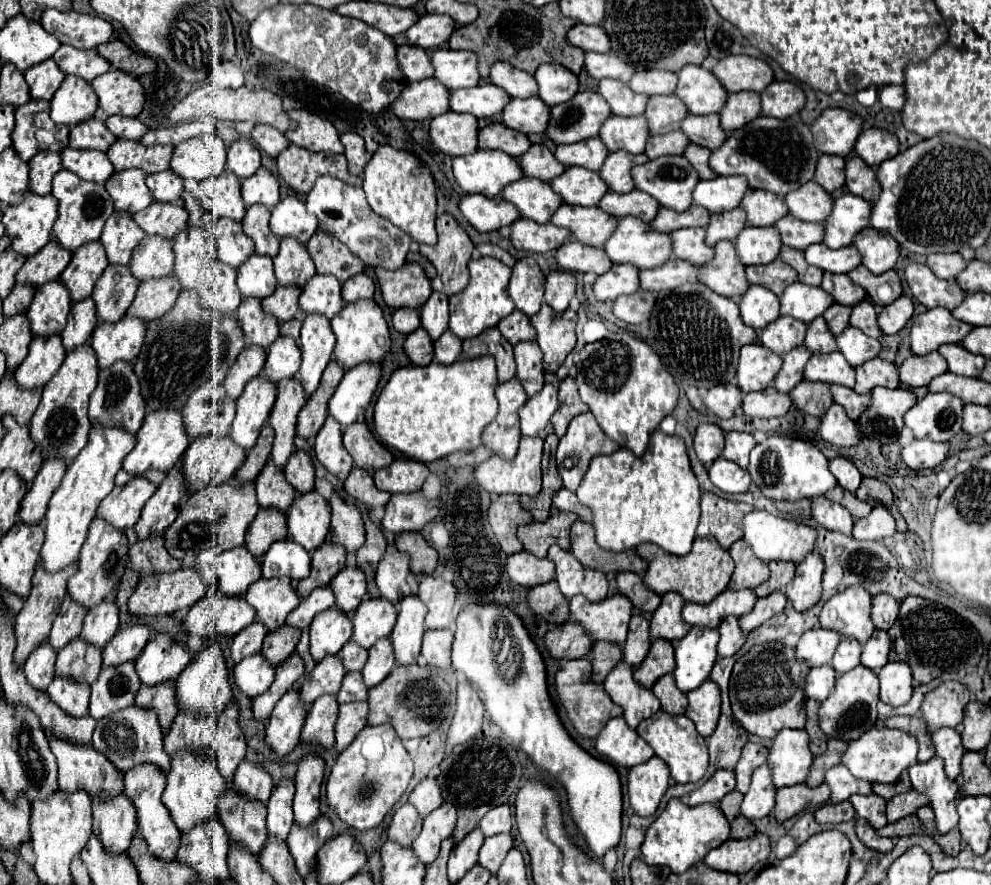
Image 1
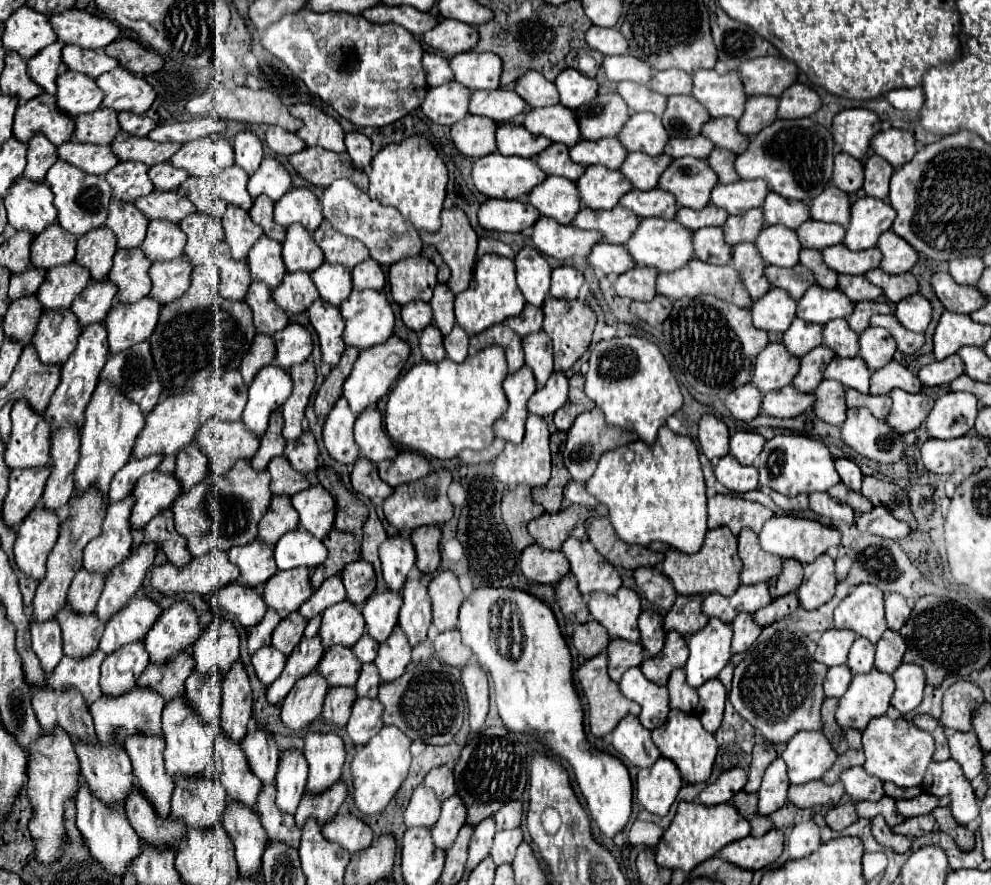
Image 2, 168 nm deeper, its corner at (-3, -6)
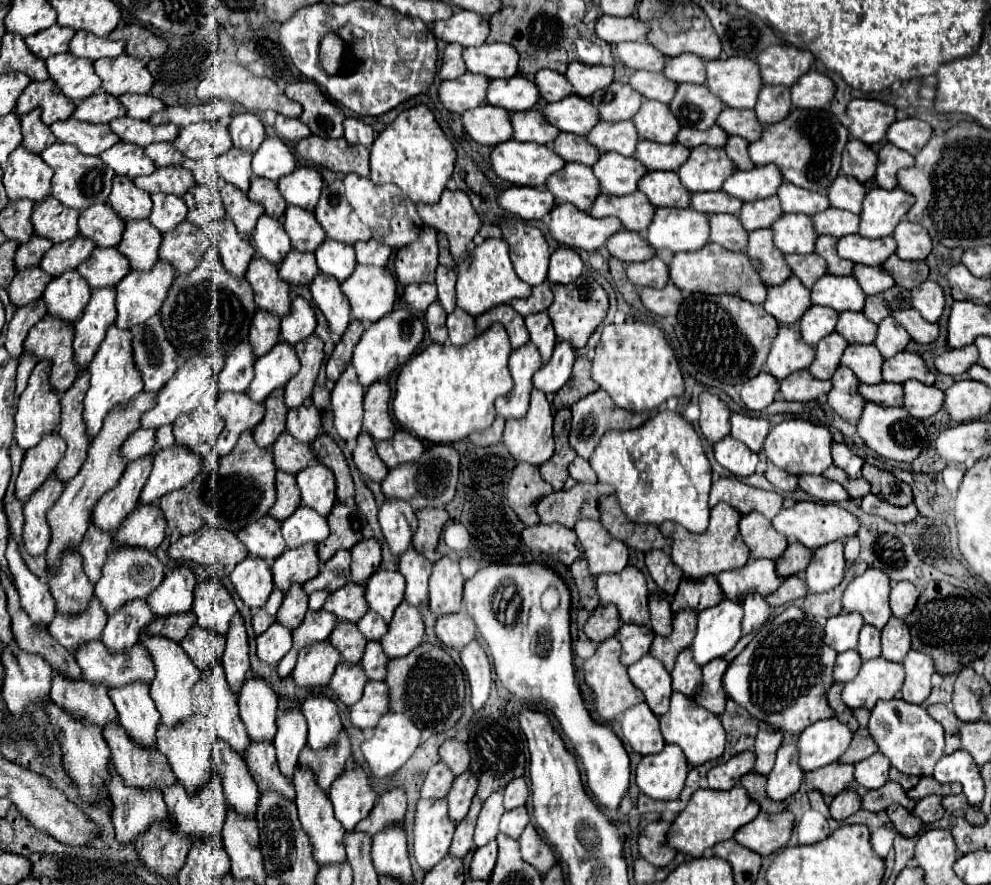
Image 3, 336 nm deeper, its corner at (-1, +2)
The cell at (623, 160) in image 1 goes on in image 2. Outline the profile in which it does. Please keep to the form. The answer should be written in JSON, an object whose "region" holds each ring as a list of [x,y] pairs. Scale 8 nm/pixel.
{"region":[[[628,153],[620,171],[632,181],[634,189],[654,189],[658,185],[660,175],[672,163],[672,157],[662,155],[646,155],[646,153]]]}

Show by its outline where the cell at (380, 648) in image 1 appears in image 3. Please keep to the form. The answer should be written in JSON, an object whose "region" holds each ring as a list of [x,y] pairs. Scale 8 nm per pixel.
{"region":[[[400,603],[388,625],[388,633],[380,639],[380,645],[388,659],[396,659],[416,649],[422,637],[424,637],[424,623],[420,611],[408,603]]]}

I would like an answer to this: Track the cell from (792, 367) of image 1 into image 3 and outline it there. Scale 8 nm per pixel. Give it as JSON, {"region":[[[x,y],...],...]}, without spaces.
{"region":[[[830,333],[828,337],[820,339],[820,343],[816,345],[816,357],[814,357],[812,365],[808,367],[812,377],[830,379],[840,363],[840,357],[842,357],[846,345],[848,343],[838,333]]]}

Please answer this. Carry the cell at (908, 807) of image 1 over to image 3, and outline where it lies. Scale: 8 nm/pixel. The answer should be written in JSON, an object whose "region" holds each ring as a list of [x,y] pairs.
{"region":[[[920,777],[920,783],[906,791],[906,795],[914,801],[920,801],[922,797],[928,797],[928,795],[938,795],[938,797],[946,797],[950,795],[950,785],[940,785],[934,777]]]}

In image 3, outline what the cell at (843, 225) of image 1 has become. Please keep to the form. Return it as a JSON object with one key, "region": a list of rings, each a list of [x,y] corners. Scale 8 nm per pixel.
{"region":[[[898,187],[892,191],[872,189],[864,197],[860,211],[860,229],[858,235],[868,239],[880,239],[892,235],[896,223],[900,223],[914,203],[912,195],[900,191]]]}

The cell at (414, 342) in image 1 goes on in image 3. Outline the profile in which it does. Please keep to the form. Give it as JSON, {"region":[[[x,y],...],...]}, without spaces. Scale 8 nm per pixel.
{"region":[[[434,301],[434,303],[428,307],[428,311],[426,311],[426,315],[424,315],[424,321],[426,321],[426,329],[428,329],[428,333],[430,333],[430,337],[432,337],[434,343],[444,343],[444,341],[448,339],[446,313],[444,313],[444,309],[440,307],[438,301]]]}

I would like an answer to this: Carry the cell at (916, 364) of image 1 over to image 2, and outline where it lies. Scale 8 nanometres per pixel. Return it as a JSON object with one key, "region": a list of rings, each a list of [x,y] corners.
{"region":[[[950,355],[942,361],[934,361],[918,371],[918,377],[924,385],[936,387],[936,385],[948,385],[956,377],[964,373],[964,361],[958,355]]]}

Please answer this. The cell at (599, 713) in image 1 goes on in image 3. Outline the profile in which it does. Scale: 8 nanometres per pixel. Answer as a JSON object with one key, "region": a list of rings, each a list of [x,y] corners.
{"region":[[[612,637],[612,639],[602,641],[596,653],[584,661],[584,681],[588,683],[588,687],[594,693],[594,705],[596,705],[594,709],[596,709],[600,723],[610,723],[618,719],[628,707],[644,701],[642,691],[632,685],[632,681],[628,679],[626,667],[620,663],[618,657],[620,657],[620,643],[616,637]]]}

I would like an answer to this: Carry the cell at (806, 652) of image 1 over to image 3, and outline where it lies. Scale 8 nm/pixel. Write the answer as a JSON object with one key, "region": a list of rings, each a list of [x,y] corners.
{"region":[[[840,613],[836,617],[830,617],[824,629],[824,641],[832,645],[838,653],[856,649],[858,645],[858,633],[864,621],[858,613]]]}

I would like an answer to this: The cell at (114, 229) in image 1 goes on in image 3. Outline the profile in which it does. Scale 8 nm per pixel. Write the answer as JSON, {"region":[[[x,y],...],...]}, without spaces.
{"region":[[[114,177],[112,193],[108,201],[112,209],[118,213],[118,217],[124,219],[126,223],[150,217],[150,209],[152,209],[150,195],[138,189],[128,177]]]}

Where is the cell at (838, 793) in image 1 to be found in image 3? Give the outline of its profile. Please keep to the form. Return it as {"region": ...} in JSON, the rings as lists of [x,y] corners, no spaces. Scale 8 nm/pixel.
{"region":[[[874,753],[854,765],[854,781],[866,789],[878,789],[888,781],[888,769],[890,761],[882,753]]]}

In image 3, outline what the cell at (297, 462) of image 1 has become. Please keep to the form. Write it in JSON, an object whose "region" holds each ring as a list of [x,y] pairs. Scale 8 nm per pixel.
{"region":[[[304,403],[288,413],[286,431],[300,443],[312,443],[320,435],[320,413],[312,403]]]}

